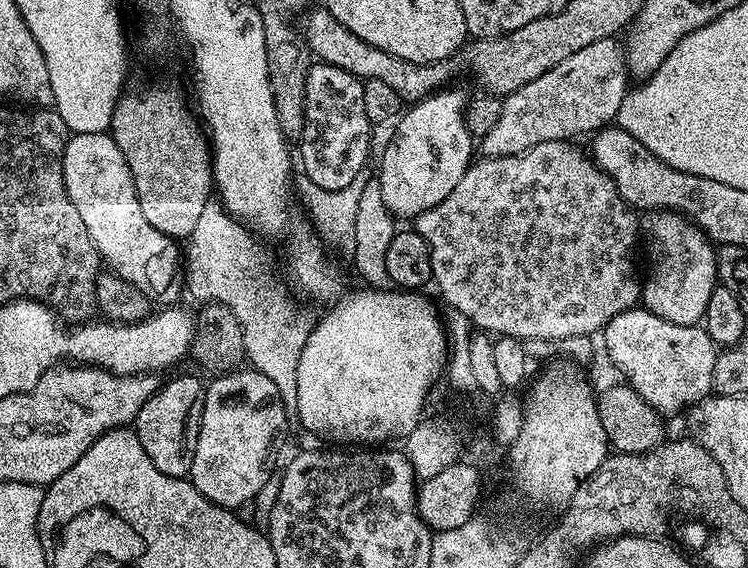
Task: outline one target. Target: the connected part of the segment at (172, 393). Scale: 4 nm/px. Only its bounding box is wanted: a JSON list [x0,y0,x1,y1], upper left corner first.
[134,376,205,478]

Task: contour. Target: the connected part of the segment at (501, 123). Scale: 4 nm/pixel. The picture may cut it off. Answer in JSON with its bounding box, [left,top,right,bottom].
[479,39,630,157]

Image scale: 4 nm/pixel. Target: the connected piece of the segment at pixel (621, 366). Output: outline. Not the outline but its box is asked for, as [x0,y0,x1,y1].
[602,306,718,414]

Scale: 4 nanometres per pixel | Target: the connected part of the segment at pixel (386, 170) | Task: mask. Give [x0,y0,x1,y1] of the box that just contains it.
[378,88,474,218]

